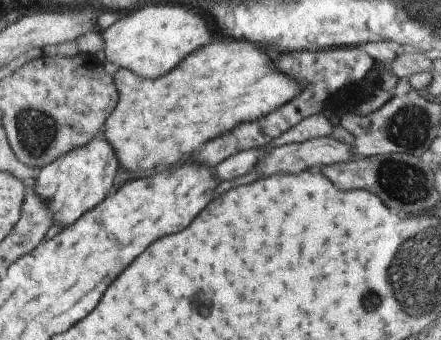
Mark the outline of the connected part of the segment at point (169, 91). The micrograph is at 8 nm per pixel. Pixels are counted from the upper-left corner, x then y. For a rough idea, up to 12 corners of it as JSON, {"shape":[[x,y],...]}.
{"shape":[[216,40],[164,78],[120,68],[106,136],[134,174],[298,98],[264,50]]}

